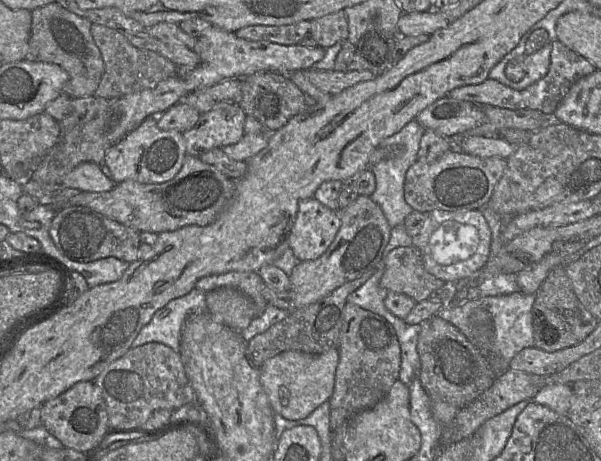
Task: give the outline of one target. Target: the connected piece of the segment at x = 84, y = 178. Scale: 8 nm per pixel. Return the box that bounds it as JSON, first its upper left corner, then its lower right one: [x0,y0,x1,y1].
[61,162,116,192]

